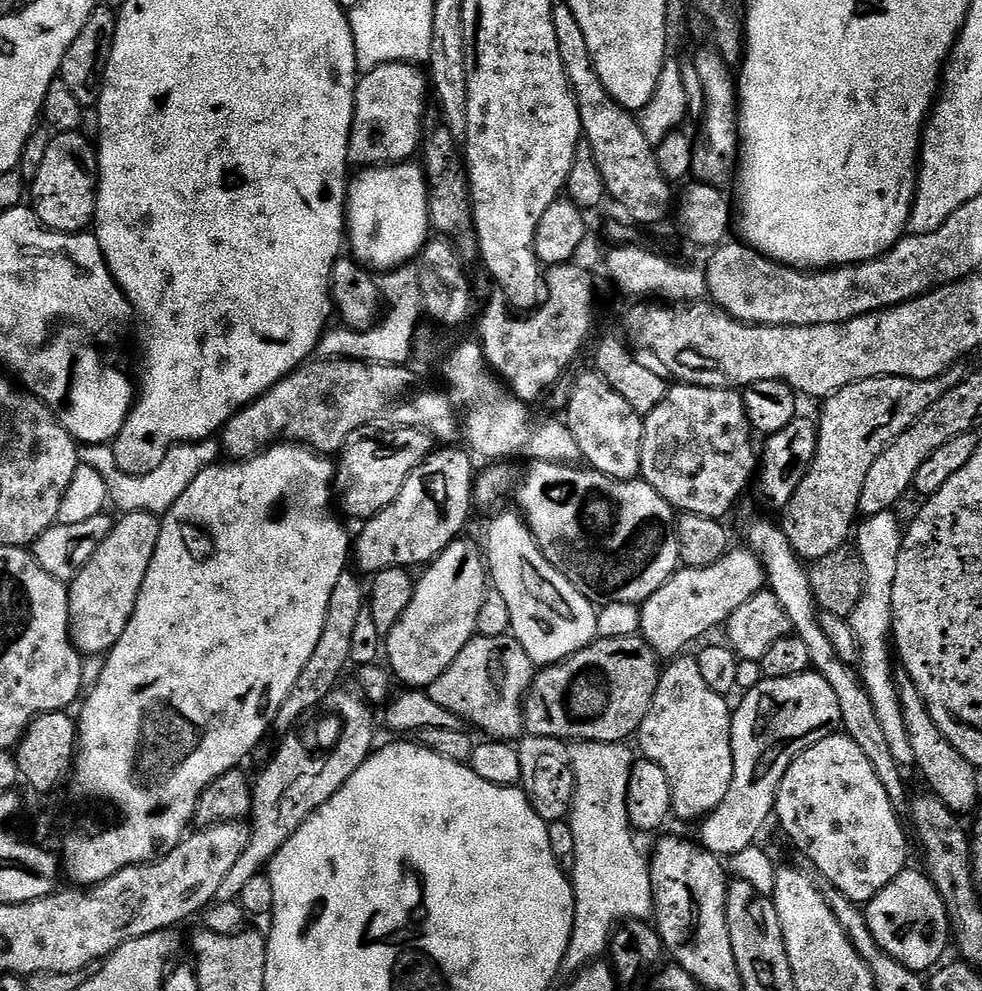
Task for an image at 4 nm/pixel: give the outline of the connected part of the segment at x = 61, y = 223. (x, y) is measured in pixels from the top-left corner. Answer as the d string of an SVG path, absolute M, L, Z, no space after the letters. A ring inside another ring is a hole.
M64 130L59 134L53 135L46 146L46 159L43 160L38 174L30 181L30 207L36 213L37 218L45 228L51 228L53 232L83 232L95 221L96 218L96 193L98 191L98 152L92 144L81 133L76 130Z

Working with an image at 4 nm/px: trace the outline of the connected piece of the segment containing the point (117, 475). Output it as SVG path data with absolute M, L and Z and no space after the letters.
M216 438L194 440L190 444L175 444L166 454L166 458L158 462L153 472L145 476L131 476L117 469L116 455L112 453L108 444L85 444L80 448L80 463L90 466L102 476L111 507L120 508L121 513L155 512L163 514L167 512L170 506L174 506L174 502L178 502L178 498L182 498L182 494L186 494L190 482L194 482L194 478L198 478L202 470L211 468L217 463L221 456L220 441Z

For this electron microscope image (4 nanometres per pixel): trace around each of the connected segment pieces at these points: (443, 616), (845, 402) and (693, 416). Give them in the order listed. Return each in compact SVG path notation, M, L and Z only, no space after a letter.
M457 538L441 556L435 557L423 569L424 577L416 580L416 589L410 598L410 606L406 606L406 614L398 618L398 626L386 633L386 656L388 652L387 667L391 675L401 685L410 688L427 689L429 684L458 658L462 646L470 642L476 635L476 623L478 622L478 610L482 610L485 592L490 588L490 577L486 571L486 556L472 540Z
M953 366L933 380L911 380L905 376L866 378L850 386L842 386L823 401L824 409L818 415L818 450L814 454L814 462L806 478L802 478L802 486L794 490L794 498L790 498L790 502L782 510L784 533L801 561L813 562L849 543L860 516L862 486L866 482L870 466L874 466L878 454L890 447L925 410L934 406L938 398L964 381L966 372L962 369L963 367Z
M673 383L669 387L666 398L662 398L662 402L658 402L658 406L654 406L654 410L650 410L650 414L643 417L644 429L642 430L642 450L640 451L640 474L639 479L645 484L649 484L654 490L658 490L658 494L662 494L662 498L666 498L666 502L677 513L698 514L706 518L714 518L718 521L725 519L724 515L731 510L736 504L736 499L743 492L744 487L748 484L748 478L757 471L758 468L758 452L752 449L752 439L754 433L751 424L748 423L748 415L746 414L746 406L744 405L744 397L739 391L731 388L707 388L706 386L694 386L693 384Z

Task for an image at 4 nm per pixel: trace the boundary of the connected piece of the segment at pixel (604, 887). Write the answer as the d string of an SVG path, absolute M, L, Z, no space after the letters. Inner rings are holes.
M577 740L569 747L575 788L571 811L566 817L570 830L574 830L574 866L570 870L574 890L574 930L563 966L563 971L568 974L575 974L586 965L599 961L607 953L608 941L619 925L629 920L647 921L654 912L652 870L645 853L643 856L636 845L637 837L626 810L626 790L630 786L630 770L634 763L634 755L628 747L624 742L603 744L593 740Z

